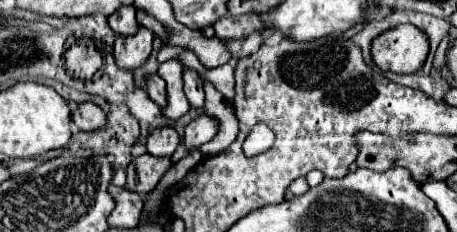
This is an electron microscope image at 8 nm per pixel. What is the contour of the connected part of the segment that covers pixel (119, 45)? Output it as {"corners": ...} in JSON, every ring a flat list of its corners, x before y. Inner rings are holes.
{"corners":[[140,27,132,37,118,37,114,43,114,61,124,71,142,67,152,53,152,31]]}

